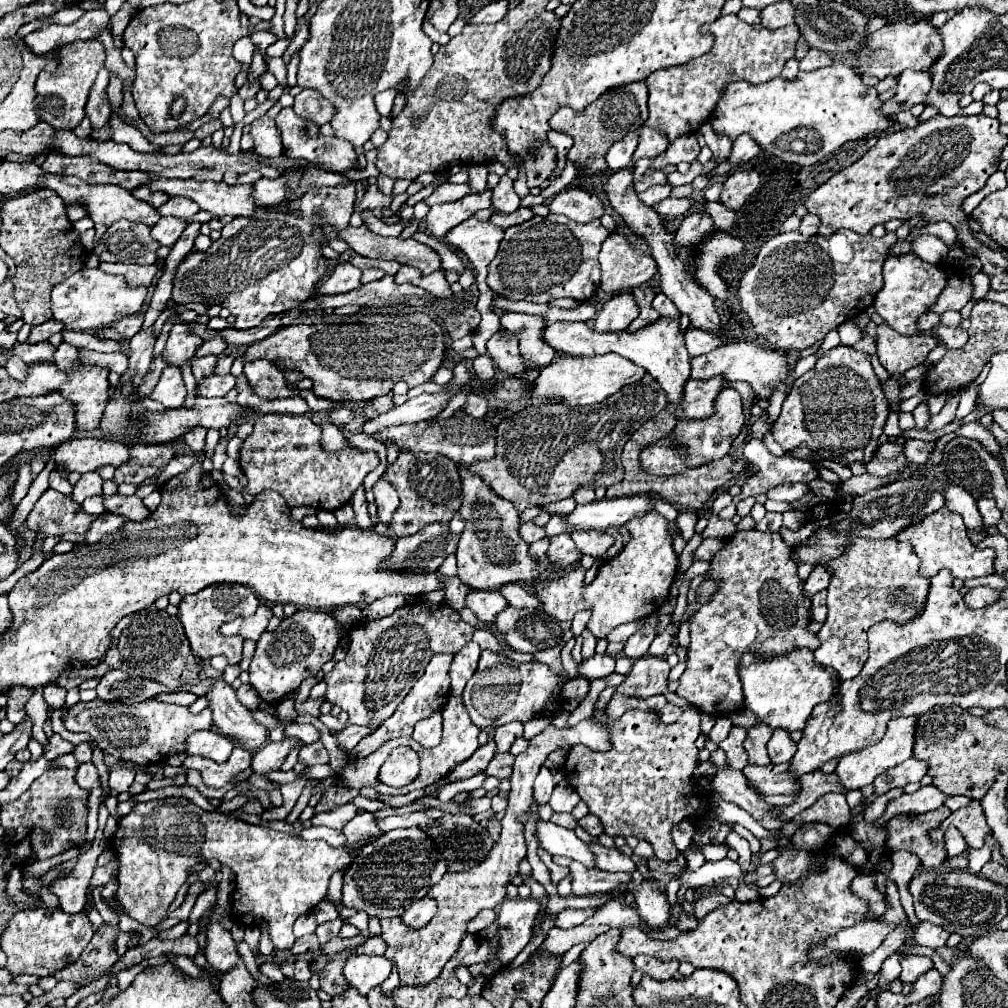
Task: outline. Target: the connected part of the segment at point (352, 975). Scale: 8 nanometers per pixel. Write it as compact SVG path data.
M348 955L344 965L344 977L350 987L356 987L360 995L366 995L372 987L380 985L392 971L392 963L386 957L376 955Z

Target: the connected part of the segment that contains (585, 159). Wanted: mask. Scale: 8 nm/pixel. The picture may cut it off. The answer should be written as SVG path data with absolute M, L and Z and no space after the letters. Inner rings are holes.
M640 81L640 83L630 83L630 85L614 87L612 91L606 91L600 99L596 99L596 103L588 105L584 109L584 113L580 113L580 115L570 113L568 107L562 107L552 117L552 129L570 133L574 139L574 145L568 151L566 159L576 165L578 175L582 179L604 177L604 167L606 167L604 157L606 157L608 149L612 147L612 143L622 139L622 135L632 131L632 127L640 127L642 121L646 121L646 117L648 117L646 99L648 99L648 89L646 89L646 83Z

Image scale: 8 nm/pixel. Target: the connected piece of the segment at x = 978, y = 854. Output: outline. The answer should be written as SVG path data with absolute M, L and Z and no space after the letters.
M966 843L966 851L968 854L968 870L970 873L979 874L982 867L991 859L991 849L988 845L984 845L980 849L975 849Z

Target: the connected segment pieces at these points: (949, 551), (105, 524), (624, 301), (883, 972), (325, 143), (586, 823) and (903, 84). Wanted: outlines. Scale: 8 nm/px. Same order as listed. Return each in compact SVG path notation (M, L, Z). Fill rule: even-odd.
M946 507L934 511L932 515L924 517L916 525L908 525L906 529L902 529L896 535L896 539L898 541L912 541L912 547L914 547L916 555L920 557L918 571L920 571L922 577L932 577L940 569L948 569L958 579L972 579L972 577L982 577L982 575L994 573L992 553L978 551L972 545L968 533L964 529L964 523L962 523L960 515L956 515L952 511L946 511Z
M102 513L102 515L96 515L90 529L84 533L84 543L76 543L76 549L78 547L84 547L84 545L92 545L92 543L98 543L102 537L106 535L114 535L118 531L122 531L124 523L128 519L122 517L122 515L116 515L116 513Z
M618 293L602 303L600 313L596 315L594 329L600 333L610 331L626 331L628 325L638 317L638 307L634 297L626 293Z
M892 953L890 957L886 957L886 961L882 963L882 969L880 969L880 979L878 979L878 987L884 987L888 985L890 981L894 981L896 977L900 977L900 955L898 953Z
M290 107L282 109L276 117L276 125L282 131L282 141L284 141L284 155L292 157L292 159L304 159L308 161L312 167L324 169L324 171L334 171L334 173L344 173L348 169L352 169L358 161L358 155L352 147L352 143L336 139L336 137L324 137L318 131L318 125L298 117Z
M588 813L584 819L578 821L579 825L583 827L590 835L600 835L602 827L600 827L600 819L596 819L592 813Z
M904 71L898 77L896 95L882 103L880 113L886 117L894 117L898 111L910 109L914 103L924 103L926 93L930 91L928 71Z

